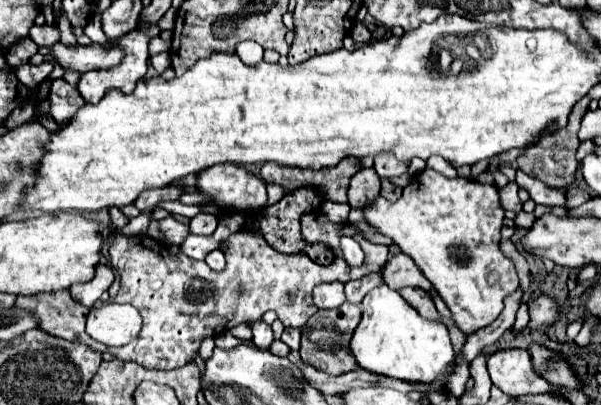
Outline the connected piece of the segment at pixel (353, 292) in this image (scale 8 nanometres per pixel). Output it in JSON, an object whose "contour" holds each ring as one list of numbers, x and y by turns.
{"contour":[[380,272,371,273,359,281,347,281,345,283,345,297,349,303,361,303,361,299,377,285,383,284,383,278]]}

